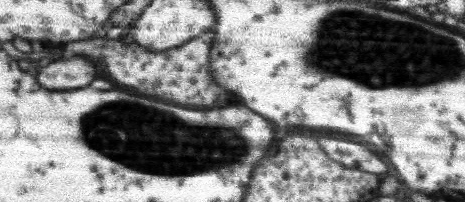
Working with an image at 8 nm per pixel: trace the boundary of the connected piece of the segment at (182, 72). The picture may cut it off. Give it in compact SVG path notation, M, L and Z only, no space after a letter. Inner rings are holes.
M209 31L199 37L185 42L177 50L165 52L147 52L139 44L123 44L121 40L107 40L107 38L93 38L83 42L71 42L65 46L65 52L73 56L87 56L97 62L97 66L105 66L107 72L121 84L133 86L143 94L159 96L165 100L173 100L181 106L209 106L209 108L225 108L233 104L243 104L237 95L229 90L219 88L209 72L211 60L211 46L213 46L215 31ZM223 96L223 104L221 104Z

